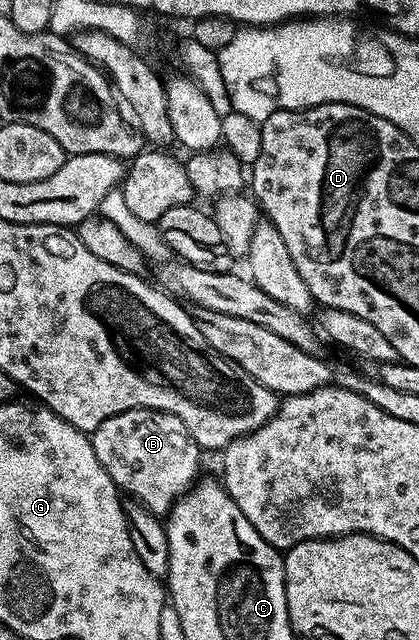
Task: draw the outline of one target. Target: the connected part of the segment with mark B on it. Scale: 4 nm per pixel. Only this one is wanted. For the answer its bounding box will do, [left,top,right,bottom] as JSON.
[90,408,202,518]

